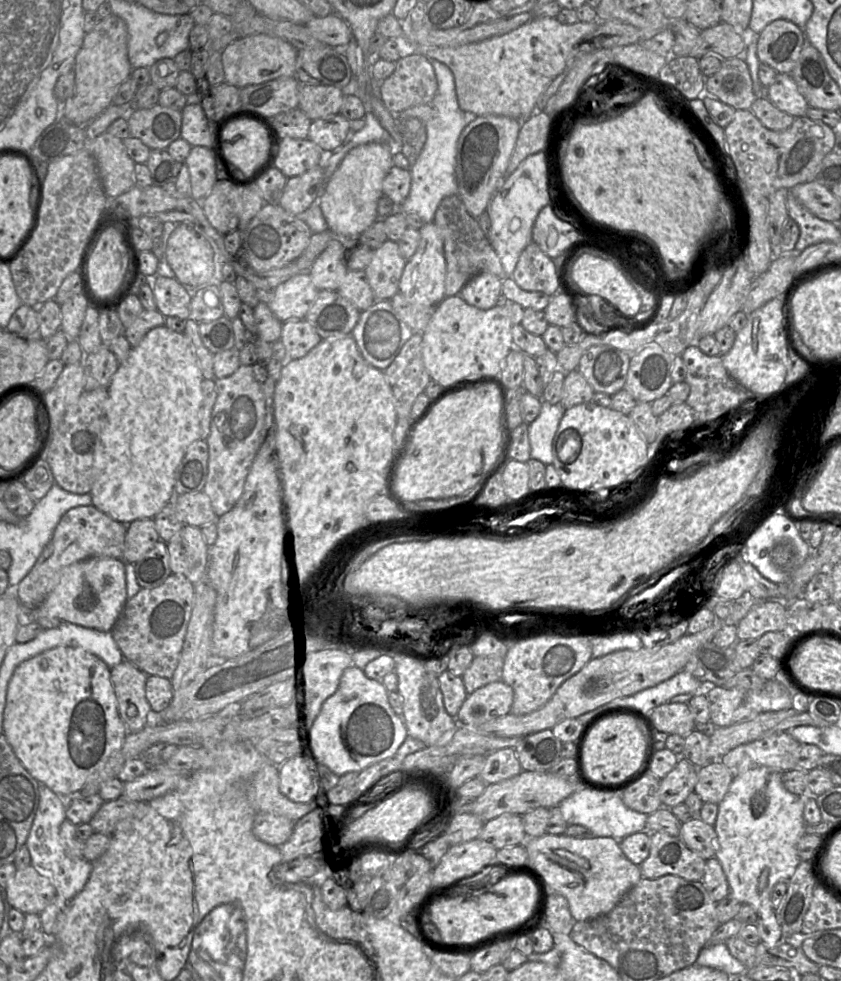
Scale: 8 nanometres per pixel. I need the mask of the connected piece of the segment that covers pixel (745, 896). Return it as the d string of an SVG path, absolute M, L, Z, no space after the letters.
M761 766L736 775L728 792L718 804L718 814L714 824L716 832L715 857L726 875L730 895L741 904L748 904L755 910L758 916L757 928L761 942L767 947L775 947L783 940L783 932L771 903L773 888L781 881L789 881L794 875L797 866L802 861L797 852L797 844L805 835L804 797L794 795L786 790L782 783L782 773Z

